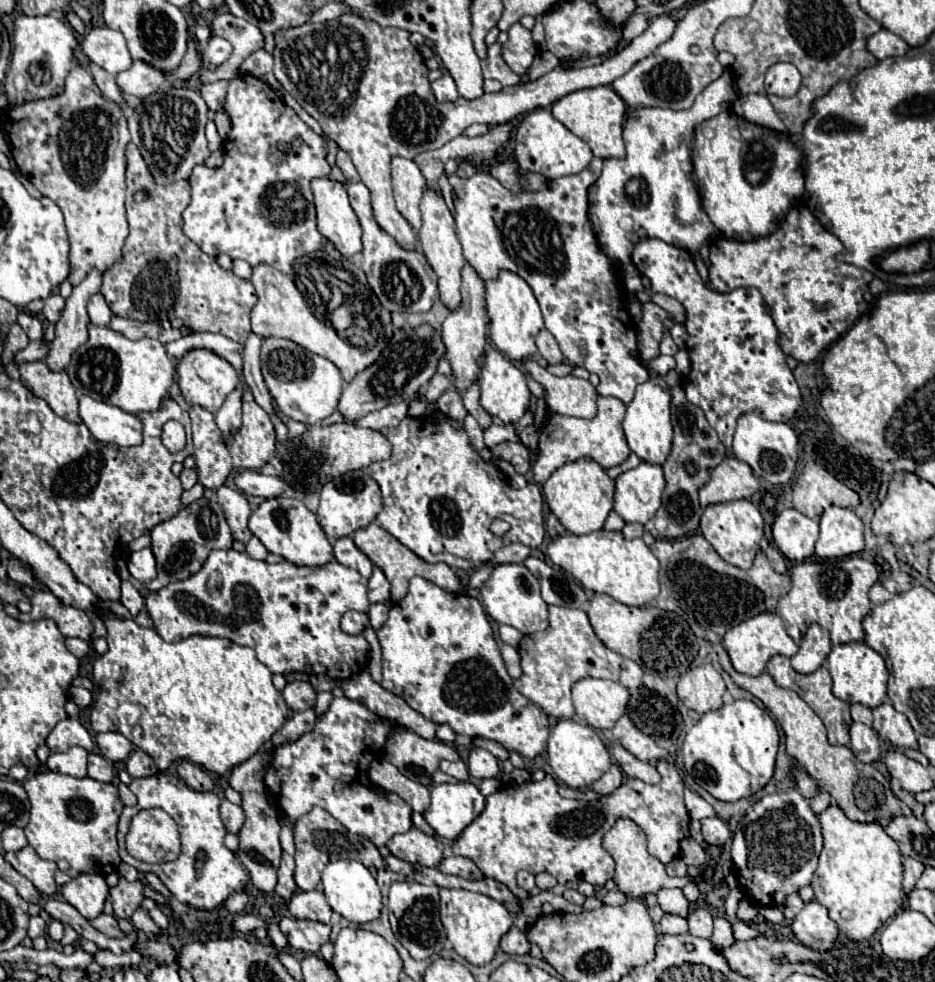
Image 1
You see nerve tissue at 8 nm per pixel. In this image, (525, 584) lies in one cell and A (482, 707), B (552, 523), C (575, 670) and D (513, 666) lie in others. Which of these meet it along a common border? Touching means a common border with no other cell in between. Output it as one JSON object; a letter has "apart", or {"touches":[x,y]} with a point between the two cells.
{"A":{"touches":[483,608]},"B":"apart","C":{"touches":[547,623]},"D":"apart"}

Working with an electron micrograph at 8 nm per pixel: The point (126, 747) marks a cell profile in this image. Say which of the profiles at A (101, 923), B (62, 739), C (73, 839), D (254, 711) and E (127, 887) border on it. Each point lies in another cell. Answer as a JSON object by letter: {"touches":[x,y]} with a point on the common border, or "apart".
{"A":"apart","B":{"touches":[94,743]},"C":"apart","D":{"touches":[119,733]},"E":"apart"}

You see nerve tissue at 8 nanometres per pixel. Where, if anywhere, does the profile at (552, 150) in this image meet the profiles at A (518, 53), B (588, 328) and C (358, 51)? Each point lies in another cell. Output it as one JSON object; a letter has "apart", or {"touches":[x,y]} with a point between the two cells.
{"A":"apart","B":{"touches":[572,173]},"C":{"touches":[534,109]}}

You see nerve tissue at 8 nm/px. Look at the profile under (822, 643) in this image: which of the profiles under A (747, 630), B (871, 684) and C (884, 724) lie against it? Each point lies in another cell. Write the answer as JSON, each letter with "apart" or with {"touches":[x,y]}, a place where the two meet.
{"A":{"touches":[797,650]},"B":{"touches":[827,654]},"C":"apart"}

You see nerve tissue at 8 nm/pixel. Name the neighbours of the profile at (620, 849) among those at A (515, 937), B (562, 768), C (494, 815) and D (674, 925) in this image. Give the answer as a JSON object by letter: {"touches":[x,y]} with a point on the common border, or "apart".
{"A":"apart","B":"apart","C":{"touches":[646,843]},"D":"apart"}

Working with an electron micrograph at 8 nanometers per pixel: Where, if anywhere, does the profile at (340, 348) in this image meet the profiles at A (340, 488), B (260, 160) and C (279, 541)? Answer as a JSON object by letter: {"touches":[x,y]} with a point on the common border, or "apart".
{"A":"apart","B":{"touches":[273,267]},"C":"apart"}

